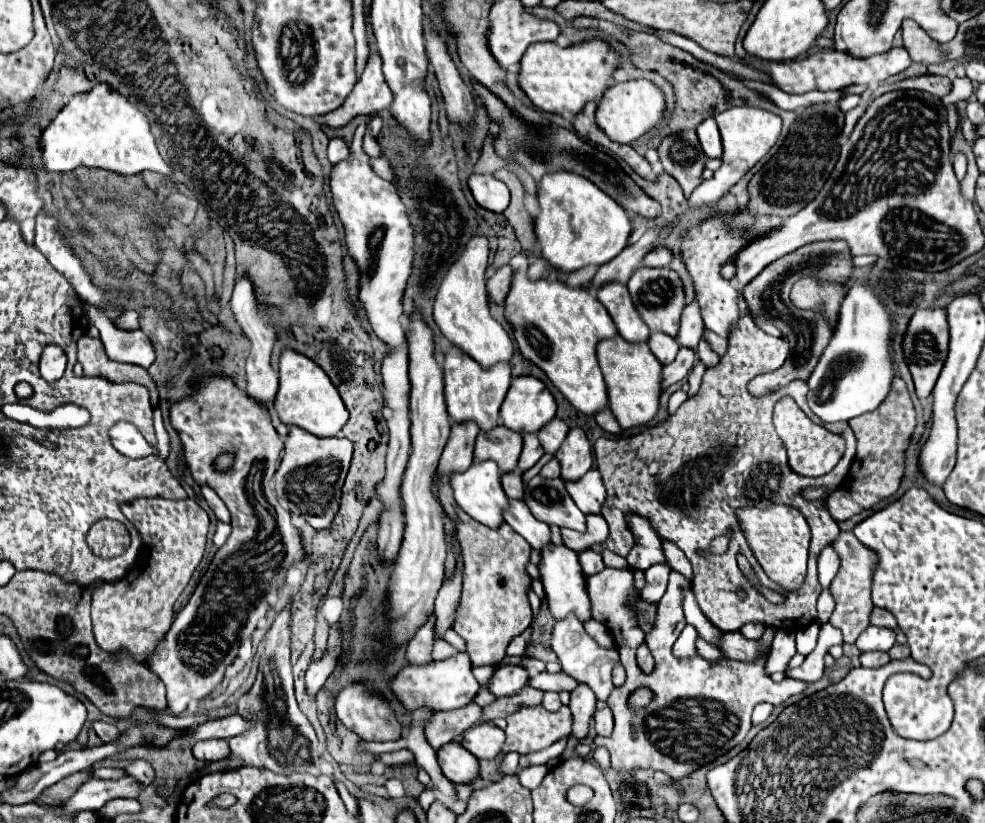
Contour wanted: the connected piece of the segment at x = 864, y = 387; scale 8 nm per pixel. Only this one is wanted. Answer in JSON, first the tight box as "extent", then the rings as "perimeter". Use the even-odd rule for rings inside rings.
{"extent":[807,280,895,422],"perimeter":[[[857,280],[843,298],[839,318],[833,330],[833,336],[823,350],[815,370],[811,372],[811,378],[807,380],[809,392],[807,392],[807,404],[813,414],[817,414],[823,422],[847,422],[859,414],[867,414],[887,398],[891,392],[891,382],[895,378],[893,358],[891,358],[891,332],[893,332],[893,320],[887,312],[885,304],[879,300],[879,296],[873,292],[873,288],[865,280]]]}

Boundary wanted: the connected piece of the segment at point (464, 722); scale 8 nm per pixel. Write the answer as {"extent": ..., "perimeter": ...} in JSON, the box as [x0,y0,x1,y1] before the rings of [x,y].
{"extent":[425,702,481,750],"perimeter":[[[473,702],[459,710],[451,712],[437,712],[425,722],[425,738],[427,742],[439,750],[459,734],[463,734],[467,728],[471,728],[481,718],[481,708]]]}

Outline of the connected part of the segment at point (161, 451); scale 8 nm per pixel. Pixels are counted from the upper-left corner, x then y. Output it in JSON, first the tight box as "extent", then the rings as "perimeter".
{"extent":[153,412,169,460],"perimeter":[[[161,412],[155,414],[155,432],[157,432],[157,446],[153,448],[155,456],[159,456],[161,460],[167,460],[167,456],[169,456],[169,434],[167,434],[167,430],[163,426]]]}

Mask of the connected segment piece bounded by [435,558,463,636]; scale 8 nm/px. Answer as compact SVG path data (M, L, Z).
M461 558L457 562L457 572L453 576L453 580L445 582L437 594L435 600L435 616L437 616L437 632L443 636L445 630L449 630L453 626L453 616L455 616L455 608L459 602L459 594L461 594Z

